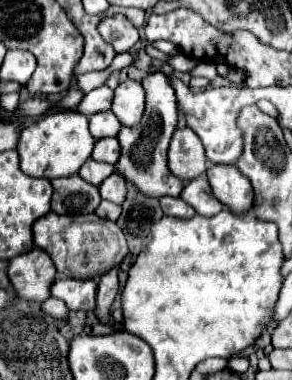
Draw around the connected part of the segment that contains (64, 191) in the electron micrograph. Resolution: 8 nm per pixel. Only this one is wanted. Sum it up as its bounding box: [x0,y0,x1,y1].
[52,174,100,216]

